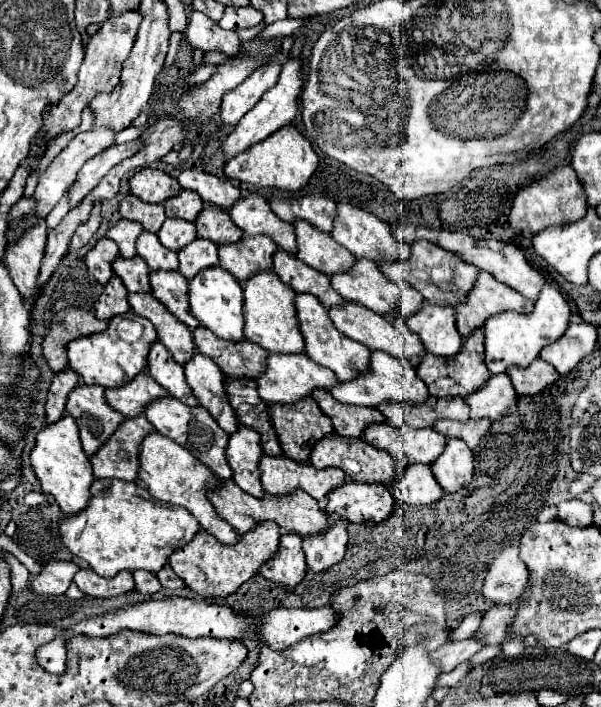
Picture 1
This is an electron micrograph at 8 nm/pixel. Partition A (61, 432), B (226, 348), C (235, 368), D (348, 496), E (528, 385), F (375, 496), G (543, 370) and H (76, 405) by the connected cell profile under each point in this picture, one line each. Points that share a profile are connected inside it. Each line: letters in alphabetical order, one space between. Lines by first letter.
A
B C
D F
E G
H

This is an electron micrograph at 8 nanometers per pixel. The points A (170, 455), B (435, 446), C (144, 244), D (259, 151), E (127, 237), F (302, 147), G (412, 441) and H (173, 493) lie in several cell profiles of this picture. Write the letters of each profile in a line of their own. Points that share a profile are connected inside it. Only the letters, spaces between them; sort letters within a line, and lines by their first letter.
A H
B G
C
D F
E

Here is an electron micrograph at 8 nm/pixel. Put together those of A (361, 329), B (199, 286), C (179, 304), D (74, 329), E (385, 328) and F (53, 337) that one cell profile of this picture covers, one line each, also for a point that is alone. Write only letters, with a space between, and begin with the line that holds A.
A E
B
C
D F

